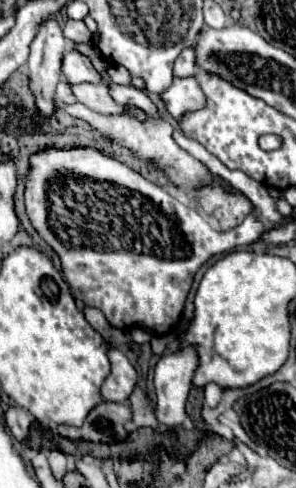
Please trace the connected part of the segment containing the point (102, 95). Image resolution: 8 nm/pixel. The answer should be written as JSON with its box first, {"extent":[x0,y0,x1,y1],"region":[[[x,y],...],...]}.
{"extent":[73,83,123,113],"region":[[[81,83],[81,85],[73,85],[73,93],[77,97],[77,101],[81,101],[83,105],[87,105],[93,111],[99,113],[119,113],[123,111],[113,97],[109,95],[107,87],[103,83]]]}

